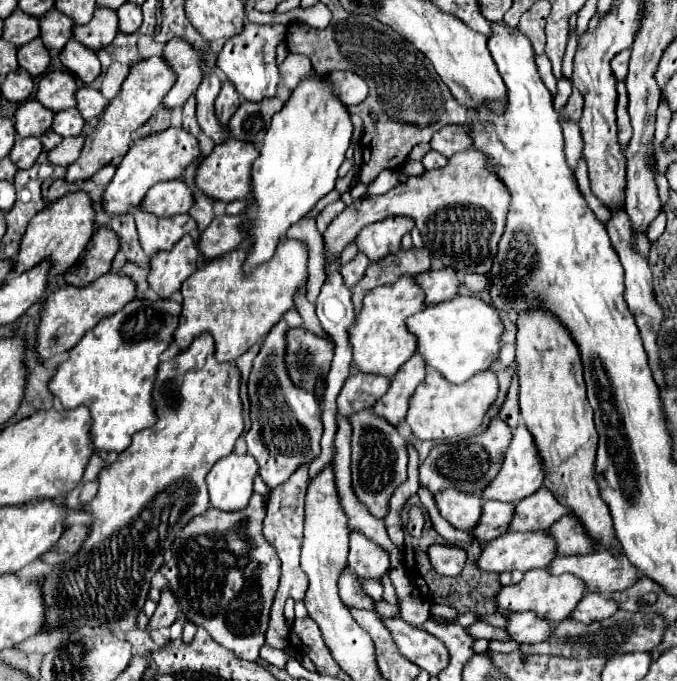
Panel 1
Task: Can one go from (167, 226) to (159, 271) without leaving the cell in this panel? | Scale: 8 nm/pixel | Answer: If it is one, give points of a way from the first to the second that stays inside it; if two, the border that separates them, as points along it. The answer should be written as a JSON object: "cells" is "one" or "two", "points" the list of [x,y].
{"cells":"two","points":[[151,258],[160,251],[172,249],[184,235],[191,234],[194,236]]}

